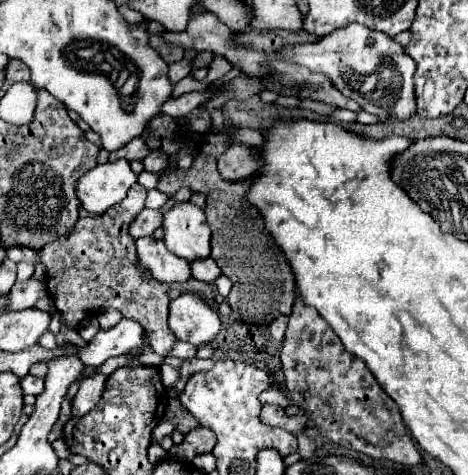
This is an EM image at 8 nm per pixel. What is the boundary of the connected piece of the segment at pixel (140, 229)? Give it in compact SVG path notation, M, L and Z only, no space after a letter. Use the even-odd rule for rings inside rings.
M144 209L130 225L130 235L136 239L146 237L152 235L160 225L162 225L162 213L156 209Z

